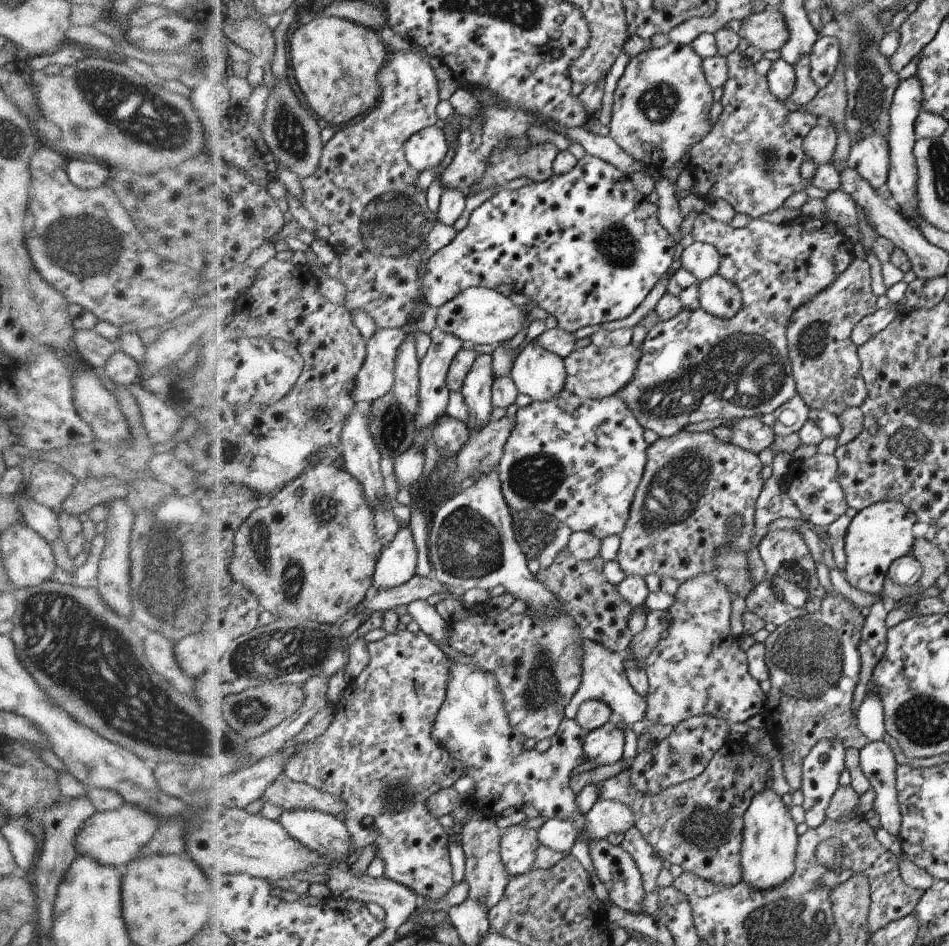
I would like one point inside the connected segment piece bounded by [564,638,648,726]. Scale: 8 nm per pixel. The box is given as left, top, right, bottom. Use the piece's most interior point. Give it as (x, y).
(604, 677)

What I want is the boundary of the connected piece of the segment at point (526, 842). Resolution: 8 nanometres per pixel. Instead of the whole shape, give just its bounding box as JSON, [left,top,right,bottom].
[500,824,540,878]

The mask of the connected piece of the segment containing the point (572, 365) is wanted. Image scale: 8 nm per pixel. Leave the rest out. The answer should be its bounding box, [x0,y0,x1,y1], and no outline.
[564,343,642,399]

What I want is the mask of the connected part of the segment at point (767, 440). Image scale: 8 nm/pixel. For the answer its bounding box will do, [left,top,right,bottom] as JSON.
[729,416,775,454]

